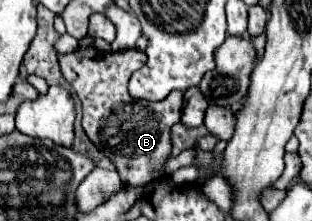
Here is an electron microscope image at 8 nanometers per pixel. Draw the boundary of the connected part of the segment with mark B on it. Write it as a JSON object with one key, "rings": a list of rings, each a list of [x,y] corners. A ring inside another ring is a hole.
{"rings":[[[77,48],[71,54],[59,56],[59,66],[63,78],[71,84],[71,88],[77,92],[81,106],[83,106],[83,130],[89,136],[89,140],[97,146],[99,152],[103,152],[117,168],[121,180],[125,184],[147,184],[153,180],[157,172],[165,172],[165,164],[171,156],[171,126],[179,122],[181,118],[181,106],[183,106],[183,92],[173,90],[163,102],[149,102],[149,100],[133,100],[129,96],[129,78],[135,70],[139,70],[147,60],[147,54],[131,48],[131,50],[119,50],[119,52],[101,52],[97,48]]]}

